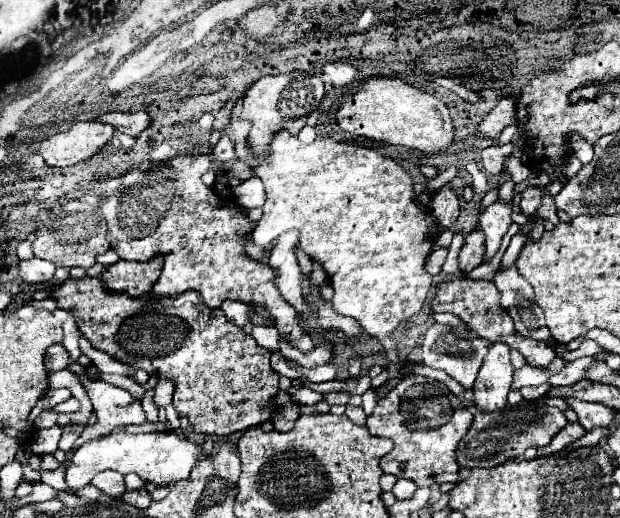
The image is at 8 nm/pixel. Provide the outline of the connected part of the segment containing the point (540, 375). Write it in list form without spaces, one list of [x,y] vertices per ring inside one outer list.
[[[557,357],[551,365],[539,369],[539,367],[533,367],[533,365],[525,365],[521,369],[515,371],[515,381],[513,381],[513,389],[521,389],[525,385],[541,385],[541,383],[547,383],[551,375],[559,373],[563,367],[567,365],[567,361],[563,357]]]

